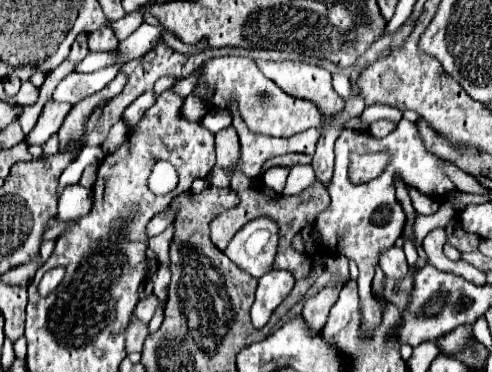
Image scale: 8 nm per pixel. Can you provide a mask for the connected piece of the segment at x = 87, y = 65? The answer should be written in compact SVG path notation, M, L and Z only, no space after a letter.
M116 50L114 52L108 52L108 54L104 54L104 52L88 52L88 56L82 62L78 62L74 70L80 72L80 74L96 72L98 68L104 68L104 66L112 64L114 58L116 58L116 54L118 54Z

